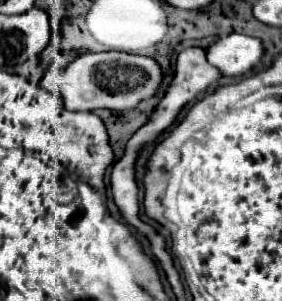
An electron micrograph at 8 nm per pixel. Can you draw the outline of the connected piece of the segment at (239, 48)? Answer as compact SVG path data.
M230 34L208 46L208 62L218 66L224 76L242 76L260 64L264 44L260 38Z

